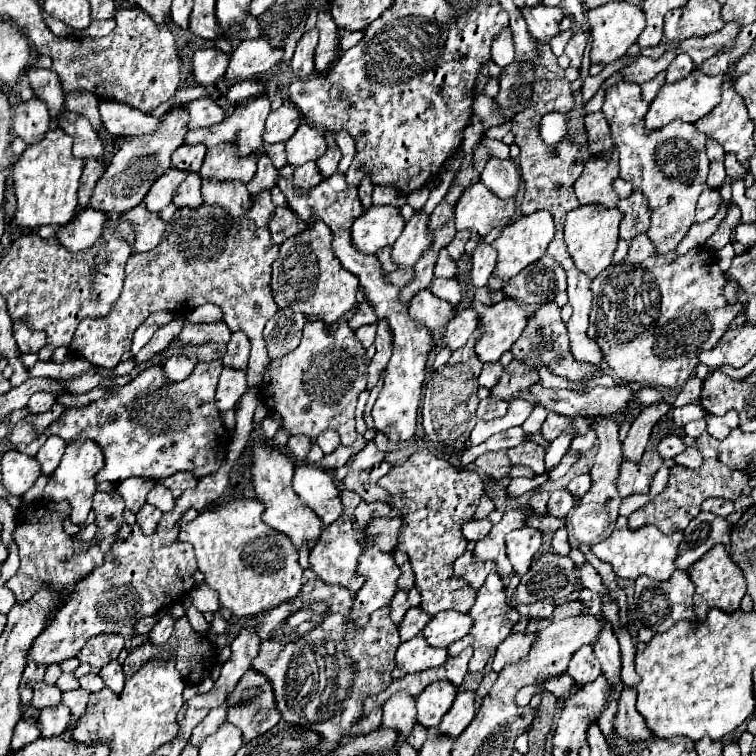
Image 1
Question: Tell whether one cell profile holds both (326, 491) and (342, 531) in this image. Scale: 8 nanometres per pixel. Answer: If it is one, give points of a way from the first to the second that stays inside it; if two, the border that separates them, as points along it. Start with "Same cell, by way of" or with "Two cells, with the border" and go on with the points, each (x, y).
Two cells, with the border (325, 526), (330, 526), (332, 525), (332, 523), (337, 522), (337, 520), (340, 518), (340, 515), (342, 515), (343, 504), (340, 498), (341, 489)

